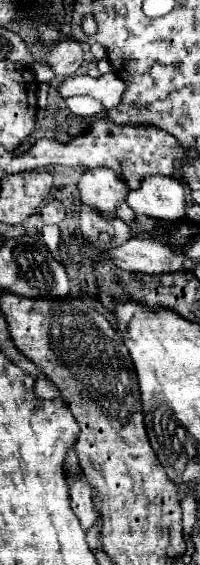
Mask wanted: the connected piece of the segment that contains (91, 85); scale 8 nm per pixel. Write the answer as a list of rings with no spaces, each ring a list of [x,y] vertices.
[[[106,73],[100,77],[88,77],[88,75],[76,75],[70,77],[62,83],[56,85],[62,97],[72,97],[72,95],[88,95],[98,99],[104,109],[118,107],[122,101],[124,93],[124,81],[116,77],[114,73]]]

